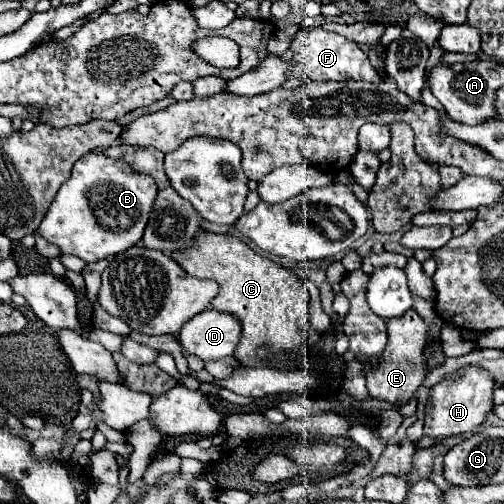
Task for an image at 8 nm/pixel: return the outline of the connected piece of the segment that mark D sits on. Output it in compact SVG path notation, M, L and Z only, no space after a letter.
M206 309L180 329L180 339L188 353L206 361L232 355L240 341L240 333L242 325L236 317L230 317L230 313L218 313L216 309Z

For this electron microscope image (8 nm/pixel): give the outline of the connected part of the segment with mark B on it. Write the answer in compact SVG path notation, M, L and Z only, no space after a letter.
M88 153L74 165L72 177L58 189L50 209L46 211L46 215L40 221L36 231L48 243L58 245L62 253L76 255L84 261L108 259L112 255L126 251L128 247L136 245L142 239L144 227L148 223L148 215L150 215L154 199L156 199L156 191L158 191L158 187L150 175L136 173L124 161L118 161L118 159L112 159L106 155L98 155L98 153Z

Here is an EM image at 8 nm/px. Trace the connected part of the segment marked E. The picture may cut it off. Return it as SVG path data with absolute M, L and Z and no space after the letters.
M408 309L402 317L394 317L394 321L386 321L386 325L388 343L380 361L366 371L366 387L370 395L380 401L410 401L420 383L426 379L426 359L422 355L422 347L428 337L428 325L414 309Z

